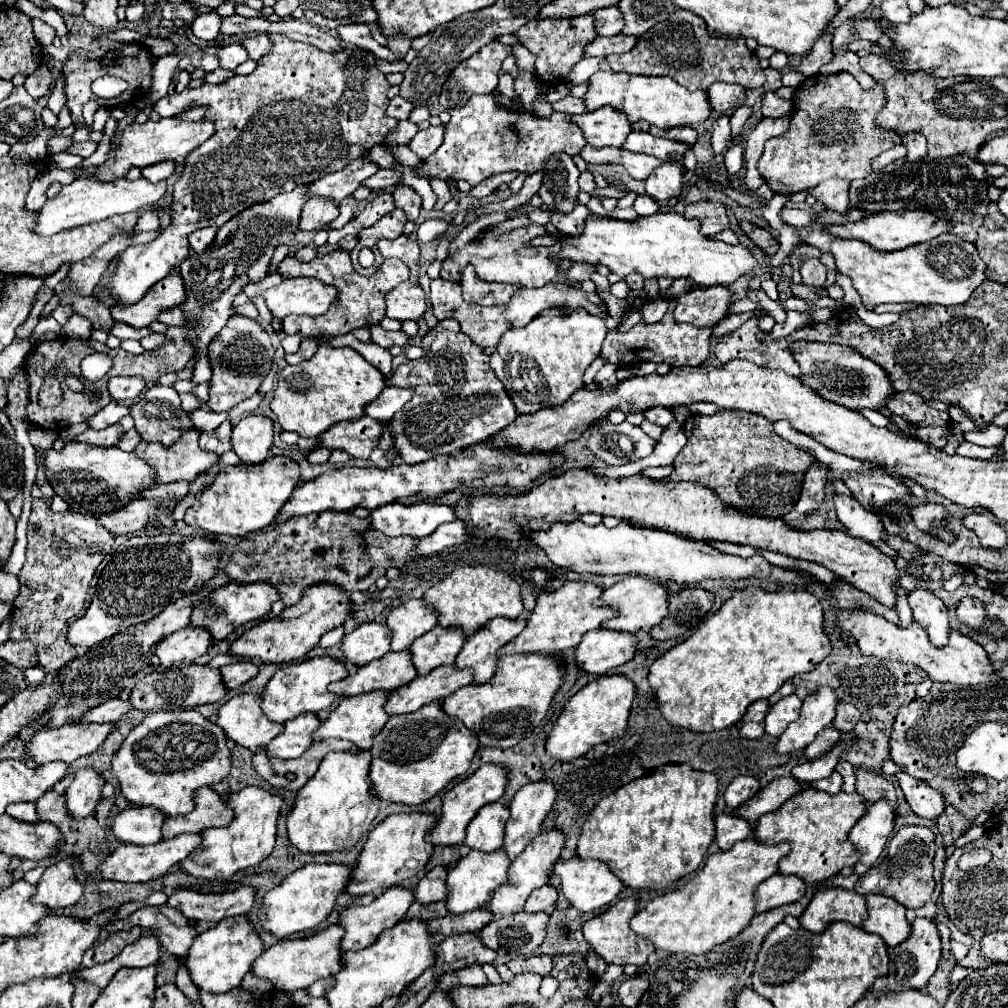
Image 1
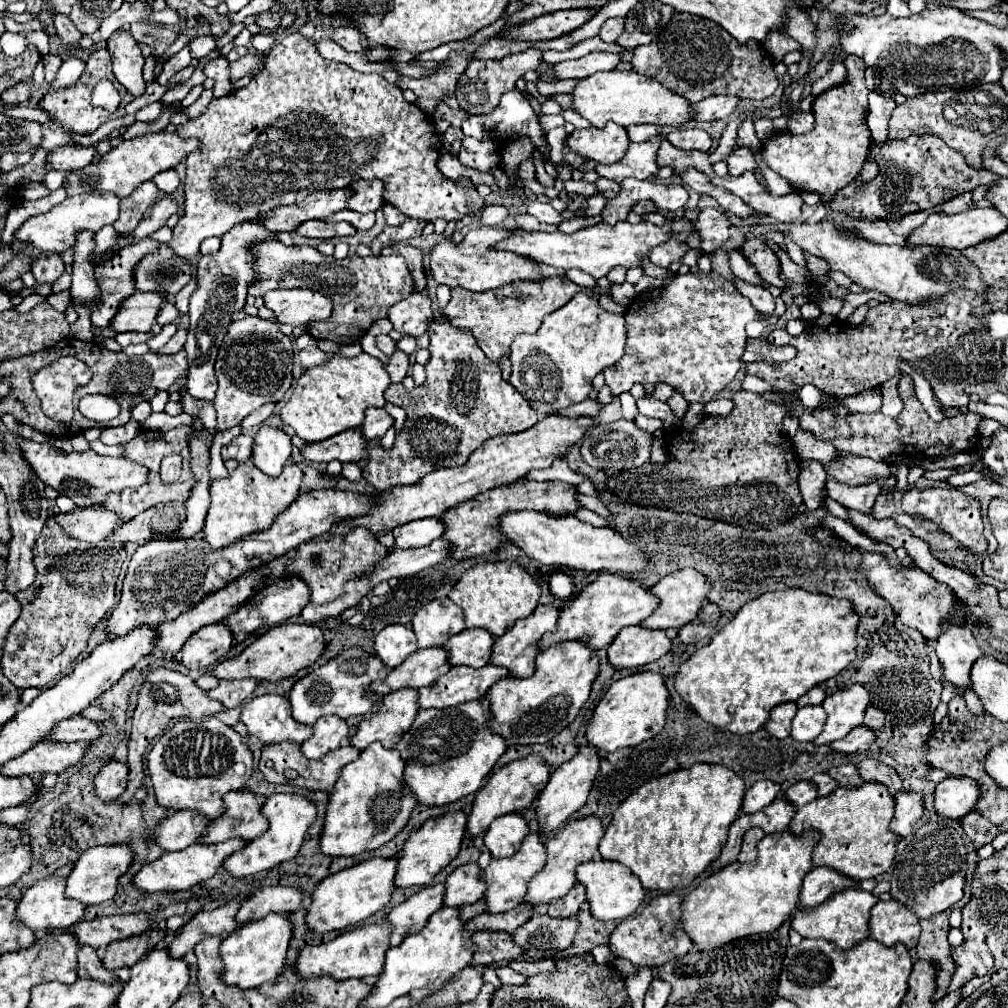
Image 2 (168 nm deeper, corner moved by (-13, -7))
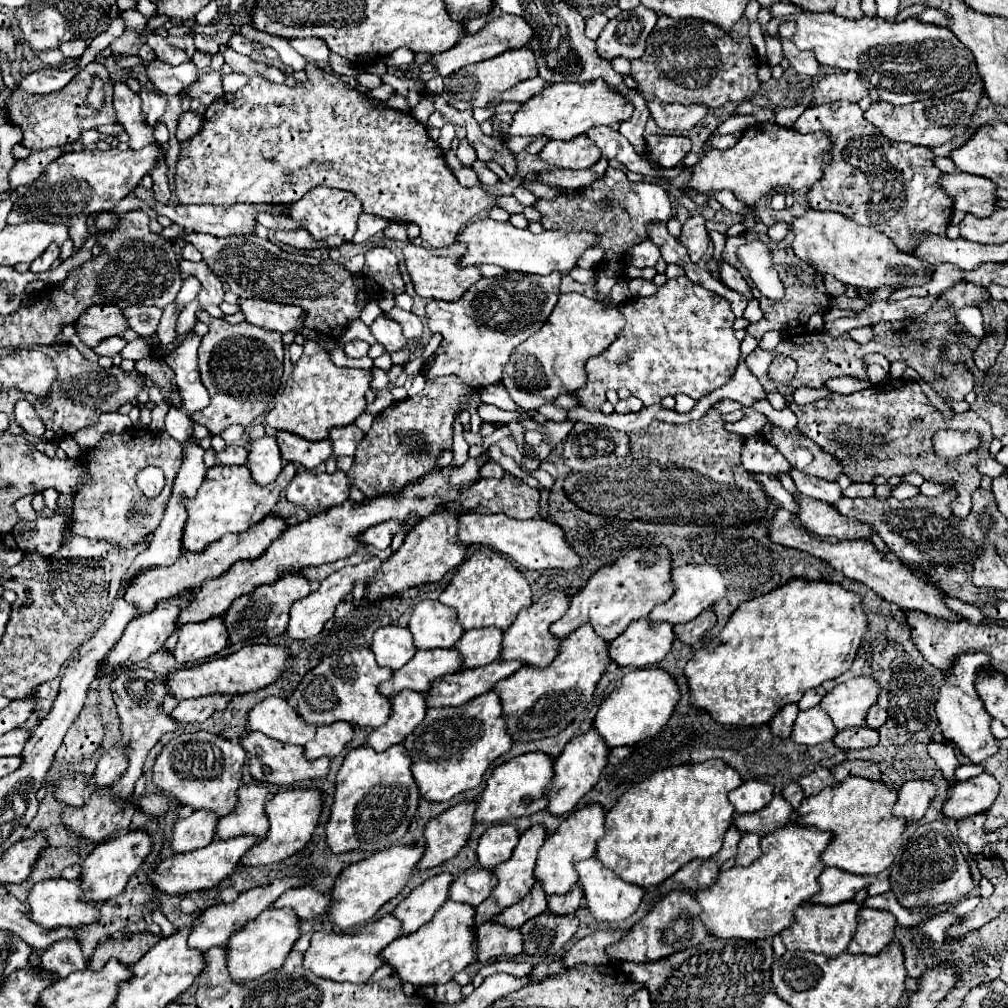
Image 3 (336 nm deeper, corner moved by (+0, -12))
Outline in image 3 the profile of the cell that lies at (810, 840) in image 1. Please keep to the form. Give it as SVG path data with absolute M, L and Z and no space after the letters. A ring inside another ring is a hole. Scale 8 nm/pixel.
M849 777L831 789L823 789L819 795L803 799L795 821L803 827L813 825L835 835L821 855L825 865L857 875L877 875L893 863L907 829L907 819L891 815L895 801L897 787L887 787L883 781L865 777Z

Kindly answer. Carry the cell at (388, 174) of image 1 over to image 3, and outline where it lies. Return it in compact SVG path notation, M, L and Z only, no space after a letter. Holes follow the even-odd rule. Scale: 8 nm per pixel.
M313 187L309 193L305 193L297 203L287 205L285 215L299 223L301 229L309 231L317 241L323 241L329 235L339 235L347 243L353 239L357 231L357 217L361 215L361 201L341 189L329 189L329 187Z

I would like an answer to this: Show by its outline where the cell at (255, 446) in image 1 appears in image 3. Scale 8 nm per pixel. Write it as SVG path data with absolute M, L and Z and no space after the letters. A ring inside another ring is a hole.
M265 435L249 445L249 463L247 463L255 483L269 485L277 479L283 469L283 461L279 455L279 445L275 437Z

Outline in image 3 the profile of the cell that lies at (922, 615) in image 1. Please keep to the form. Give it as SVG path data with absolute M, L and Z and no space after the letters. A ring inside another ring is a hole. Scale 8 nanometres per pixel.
M985 653L961 655L955 661L953 671L947 675L947 679L941 687L941 697L935 707L941 729L943 729L943 737L947 741L953 741L955 749L959 749L959 753L965 755L969 759L969 763L973 763L973 765L989 759L991 755L995 755L999 751L999 743L991 733L991 717L987 715L987 711L981 703L981 697L977 697L977 691L973 687L975 673L979 671L979 667L985 667L989 663L991 663L991 659Z

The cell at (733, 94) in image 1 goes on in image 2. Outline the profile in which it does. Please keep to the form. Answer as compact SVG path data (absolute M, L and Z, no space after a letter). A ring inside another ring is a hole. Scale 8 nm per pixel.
M710 96L710 98L704 98L702 102L694 104L694 110L698 112L696 120L708 120L708 122L724 120L724 118L728 118L736 110L738 102L740 102L740 98L730 98L730 96Z

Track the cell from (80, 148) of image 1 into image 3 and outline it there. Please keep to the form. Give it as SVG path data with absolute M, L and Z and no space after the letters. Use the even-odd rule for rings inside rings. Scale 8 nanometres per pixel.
M53 147L53 149L45 149L45 151L33 151L27 159L21 159L15 163L13 171L9 171L9 183L13 189L17 189L19 185L29 185L33 181L37 181L45 167L55 161L57 157L61 157L65 151L63 147Z

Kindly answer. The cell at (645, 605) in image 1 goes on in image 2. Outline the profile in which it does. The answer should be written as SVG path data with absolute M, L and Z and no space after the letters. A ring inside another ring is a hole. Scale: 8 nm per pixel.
M682 568L678 572L668 574L666 578L662 578L658 584L654 584L650 588L650 592L658 598L658 608L640 622L642 628L650 628L650 630L666 630L666 628L682 628L684 624L688 624L700 610L700 606L706 602L706 594L710 590L710 584L706 582L706 578L694 570L694 568Z

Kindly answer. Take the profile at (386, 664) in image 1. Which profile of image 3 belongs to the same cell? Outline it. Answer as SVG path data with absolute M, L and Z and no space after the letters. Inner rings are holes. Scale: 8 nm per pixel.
M455 649L417 651L415 657L393 673L393 677L381 685L381 693L387 697L397 695L403 689L429 691L429 687L451 673L461 669L461 655Z

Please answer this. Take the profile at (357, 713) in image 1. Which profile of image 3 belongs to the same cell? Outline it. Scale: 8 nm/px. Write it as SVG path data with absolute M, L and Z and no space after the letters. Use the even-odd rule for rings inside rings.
M405 689L399 695L391 697L391 703L393 703L393 711L389 721L383 727L377 727L365 743L375 751L385 751L391 745L403 743L407 735L411 735L413 727L417 727L417 723L421 723L427 713L425 693Z

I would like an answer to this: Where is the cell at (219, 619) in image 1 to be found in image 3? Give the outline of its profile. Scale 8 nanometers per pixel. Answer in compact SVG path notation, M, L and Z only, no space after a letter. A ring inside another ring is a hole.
M287 573L287 575L279 577L275 583L261 585L261 587L257 587L257 591L241 595L239 599L235 599L231 609L225 613L229 641L231 643L245 643L255 637L271 639L271 637L283 635L287 629L287 623L289 623L291 605L309 593L311 593L311 587L309 587L309 581L303 577L303 573Z

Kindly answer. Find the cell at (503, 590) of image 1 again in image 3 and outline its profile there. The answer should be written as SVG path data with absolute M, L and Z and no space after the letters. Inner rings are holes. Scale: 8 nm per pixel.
M489 547L475 549L473 555L457 569L447 589L441 593L439 601L443 605L457 609L457 619L463 629L477 629L477 627L491 627L497 625L499 629L507 629L521 607L529 607L531 601L531 587L523 573L519 573L509 559L501 557L497 551Z

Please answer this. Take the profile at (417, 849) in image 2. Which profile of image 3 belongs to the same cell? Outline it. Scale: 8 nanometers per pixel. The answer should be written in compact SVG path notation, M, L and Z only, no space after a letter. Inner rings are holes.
M461 801L427 823L425 855L419 861L417 869L431 869L435 865L441 865L447 859L455 857L463 845L467 845L475 827L475 809L477 801Z

